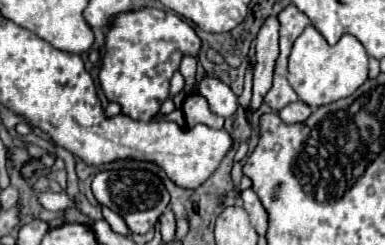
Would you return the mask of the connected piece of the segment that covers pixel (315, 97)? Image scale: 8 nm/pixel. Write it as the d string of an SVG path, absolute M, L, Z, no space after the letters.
M307 26L303 30L303 34L295 40L291 56L289 56L289 84L293 86L293 90L297 92L297 96L311 108L319 108L325 104L331 104L339 98L347 98L351 96L363 82L367 80L367 52L363 48L363 44L359 44L359 40L355 40L355 36L351 34L343 34L339 38L339 42L335 46L329 46L327 40L313 28Z

